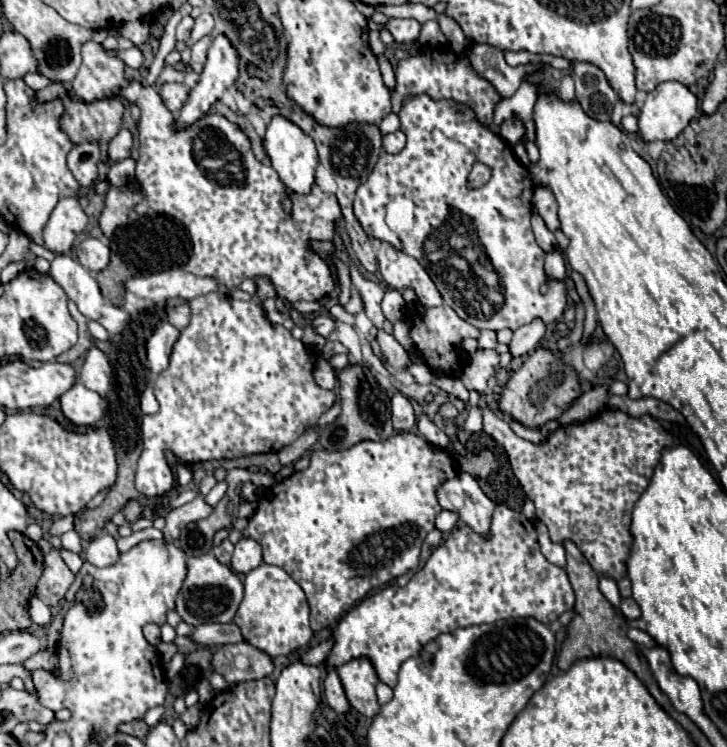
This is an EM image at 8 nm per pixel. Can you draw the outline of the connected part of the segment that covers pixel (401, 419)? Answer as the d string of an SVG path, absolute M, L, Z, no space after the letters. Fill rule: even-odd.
M394 394L392 398L392 422L394 422L396 432L410 432L416 424L414 408L410 400L402 394Z

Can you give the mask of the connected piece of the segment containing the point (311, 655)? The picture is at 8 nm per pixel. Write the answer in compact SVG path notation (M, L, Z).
M322 642L320 646L316 646L316 648L310 648L306 654L302 654L300 656L300 660L304 662L304 664L312 664L312 666L320 666L320 664L324 664L324 660L326 660L326 656L328 656L328 652L330 652L330 648L332 648L332 642Z

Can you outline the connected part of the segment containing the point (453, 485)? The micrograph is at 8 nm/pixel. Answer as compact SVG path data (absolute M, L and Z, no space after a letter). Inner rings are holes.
M460 472L456 478L444 480L436 490L436 496L444 510L456 512L460 522L472 528L478 536L490 536L494 502L480 490L470 474Z

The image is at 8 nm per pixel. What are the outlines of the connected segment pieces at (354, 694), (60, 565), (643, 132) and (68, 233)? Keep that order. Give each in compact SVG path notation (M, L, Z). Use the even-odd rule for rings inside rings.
M360 658L360 662L358 660L348 662L338 668L338 676L342 680L350 706L356 708L366 718L376 716L376 712L380 710L380 704L374 694L374 686L378 678L372 664L366 658Z
M50 548L48 554L44 554L44 570L36 586L36 596L48 604L58 606L64 600L64 594L74 582L74 574L64 564L60 556L60 548Z
M664 82L646 96L646 104L642 106L638 116L638 136L644 142L656 142L656 140L670 142L688 126L696 110L698 110L698 98L692 94L690 88L676 82Z
M64 198L56 204L44 226L44 248L54 254L70 254L76 234L80 234L88 224L88 216L80 208L76 198Z

